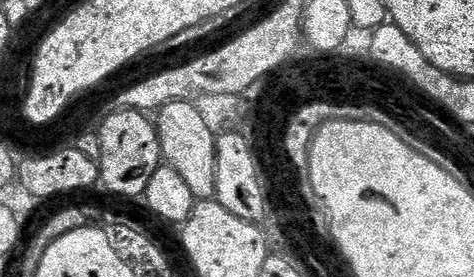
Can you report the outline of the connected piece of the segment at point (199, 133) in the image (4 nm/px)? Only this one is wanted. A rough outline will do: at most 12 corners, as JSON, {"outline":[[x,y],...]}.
{"outline":[[194,101],[157,111],[165,165],[214,199],[217,134]]}

